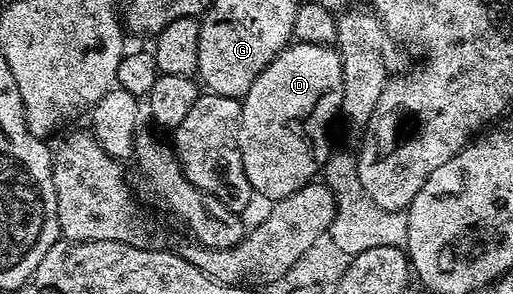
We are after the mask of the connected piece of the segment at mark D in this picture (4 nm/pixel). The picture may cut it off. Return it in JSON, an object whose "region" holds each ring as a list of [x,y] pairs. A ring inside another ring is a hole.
{"region":[[[293,42],[291,45],[285,47],[278,57],[274,57],[274,61],[270,61],[270,65],[266,65],[264,72],[254,81],[254,85],[250,85],[250,89],[242,96],[240,121],[234,131],[236,142],[240,144],[240,156],[242,157],[242,165],[246,169],[246,177],[250,181],[252,190],[257,196],[265,195],[268,201],[275,201],[282,197],[290,197],[290,193],[302,189],[307,183],[311,183],[317,178],[318,172],[328,159],[330,152],[330,145],[328,145],[328,126],[331,125],[332,118],[337,118],[340,102],[345,94],[346,68],[342,65],[340,52],[335,46]]]}

